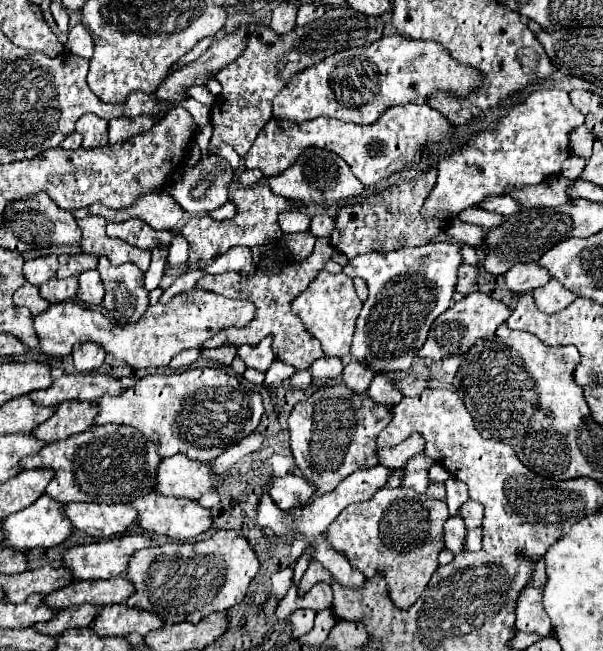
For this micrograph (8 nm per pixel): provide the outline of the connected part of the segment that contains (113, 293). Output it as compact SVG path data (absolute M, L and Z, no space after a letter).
M100 257L98 271L100 271L104 289L106 289L102 305L110 311L110 315L118 323L136 323L146 313L146 309L150 307L148 291L144 289L144 273L138 271L136 265L128 265L128 263L116 267L108 261L108 257Z

